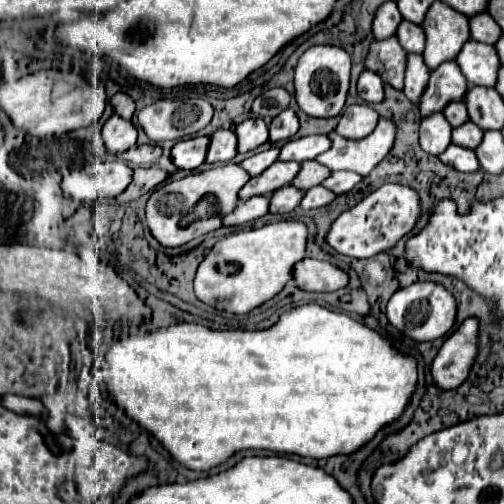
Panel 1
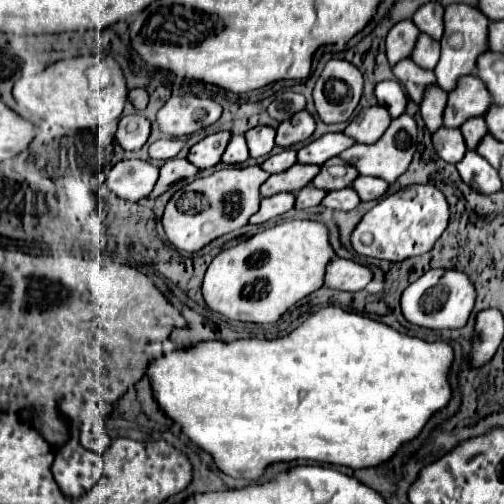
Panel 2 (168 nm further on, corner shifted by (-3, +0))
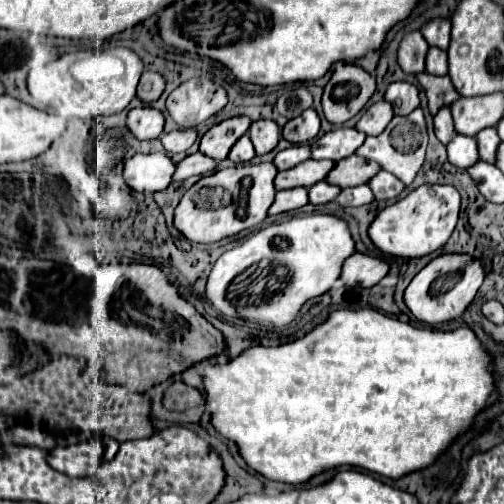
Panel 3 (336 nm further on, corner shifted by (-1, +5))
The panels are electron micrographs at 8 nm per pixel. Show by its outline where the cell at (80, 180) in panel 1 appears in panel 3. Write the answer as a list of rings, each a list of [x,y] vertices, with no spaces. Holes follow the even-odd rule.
[[[135,154],[123,164],[123,180],[125,184],[143,194],[165,190],[171,184],[171,176],[175,170],[175,162],[165,154]]]

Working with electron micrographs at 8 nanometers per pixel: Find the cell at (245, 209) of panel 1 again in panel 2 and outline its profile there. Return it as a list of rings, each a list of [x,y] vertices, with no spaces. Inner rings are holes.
[[[279,193],[279,195],[273,195],[273,197],[267,197],[261,201],[261,209],[251,217],[251,223],[265,223],[273,217],[279,217],[287,211],[293,209],[293,203],[295,203],[295,193]]]

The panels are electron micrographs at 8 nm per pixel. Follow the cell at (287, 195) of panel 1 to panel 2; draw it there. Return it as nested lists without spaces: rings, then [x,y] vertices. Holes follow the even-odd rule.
[[[309,185],[309,187],[305,187],[305,189],[301,189],[301,191],[297,193],[297,203],[295,203],[295,207],[297,207],[297,209],[315,207],[315,205],[321,203],[321,199],[323,199],[325,195],[327,195],[327,191]]]

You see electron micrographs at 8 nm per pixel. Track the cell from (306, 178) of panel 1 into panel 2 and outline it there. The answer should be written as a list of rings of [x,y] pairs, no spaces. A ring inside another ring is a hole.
[[[333,157],[327,163],[321,165],[321,173],[313,179],[313,185],[325,191],[333,189],[345,189],[351,187],[353,179],[357,179],[359,173],[353,165],[345,163],[341,157]]]

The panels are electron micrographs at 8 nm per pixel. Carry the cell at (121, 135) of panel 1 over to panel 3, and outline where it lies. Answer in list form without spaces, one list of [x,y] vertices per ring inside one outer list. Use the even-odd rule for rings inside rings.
[[[143,106],[143,108],[133,108],[127,114],[127,128],[137,140],[153,140],[159,138],[163,132],[165,118],[159,110]]]

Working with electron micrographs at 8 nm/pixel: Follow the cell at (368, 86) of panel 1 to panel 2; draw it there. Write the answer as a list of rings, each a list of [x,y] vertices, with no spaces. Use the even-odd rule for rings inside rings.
[[[383,81],[375,87],[377,101],[389,109],[391,117],[399,117],[405,113],[407,107],[407,93],[399,81]]]

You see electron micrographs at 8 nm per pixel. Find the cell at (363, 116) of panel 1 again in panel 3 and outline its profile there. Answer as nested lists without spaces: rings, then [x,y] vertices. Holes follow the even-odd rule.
[[[381,100],[381,102],[371,104],[371,106],[363,112],[363,116],[361,116],[361,120],[357,122],[355,128],[357,128],[359,132],[367,134],[367,136],[377,136],[377,134],[381,134],[381,132],[385,130],[385,126],[389,124],[391,118],[393,118],[393,108],[391,108],[391,104],[385,102],[385,100]]]

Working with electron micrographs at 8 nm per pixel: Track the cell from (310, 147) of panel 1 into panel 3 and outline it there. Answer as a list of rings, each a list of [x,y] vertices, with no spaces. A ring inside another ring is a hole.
[[[335,128],[311,144],[311,158],[313,160],[329,158],[333,162],[339,162],[341,158],[355,154],[363,140],[365,134],[357,132],[355,128]]]

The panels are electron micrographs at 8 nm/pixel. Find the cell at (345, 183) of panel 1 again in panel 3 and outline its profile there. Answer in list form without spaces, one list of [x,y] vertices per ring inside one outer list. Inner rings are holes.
[[[377,172],[369,182],[367,186],[371,188],[375,200],[389,200],[389,198],[395,198],[401,194],[401,190],[405,188],[403,182],[399,182],[393,174],[389,172]]]

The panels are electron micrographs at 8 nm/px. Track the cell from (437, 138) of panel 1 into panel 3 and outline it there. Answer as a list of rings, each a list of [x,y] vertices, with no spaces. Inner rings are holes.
[[[455,134],[447,144],[447,156],[453,166],[459,166],[459,168],[473,166],[479,160],[477,142],[463,134]]]

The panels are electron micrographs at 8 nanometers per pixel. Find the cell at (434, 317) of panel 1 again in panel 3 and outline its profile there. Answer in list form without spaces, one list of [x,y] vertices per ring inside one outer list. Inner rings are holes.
[[[441,254],[433,258],[407,286],[405,290],[405,304],[411,314],[427,324],[449,322],[459,318],[467,306],[473,302],[479,286],[483,284],[485,272],[479,260],[471,258],[469,254]]]

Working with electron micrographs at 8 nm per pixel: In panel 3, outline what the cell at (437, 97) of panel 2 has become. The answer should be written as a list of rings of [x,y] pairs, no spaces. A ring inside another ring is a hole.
[[[447,106],[439,108],[439,112],[433,116],[433,128],[435,128],[435,136],[447,144],[451,140],[451,134],[455,134],[455,128],[453,128],[453,118],[451,118],[451,112]]]

